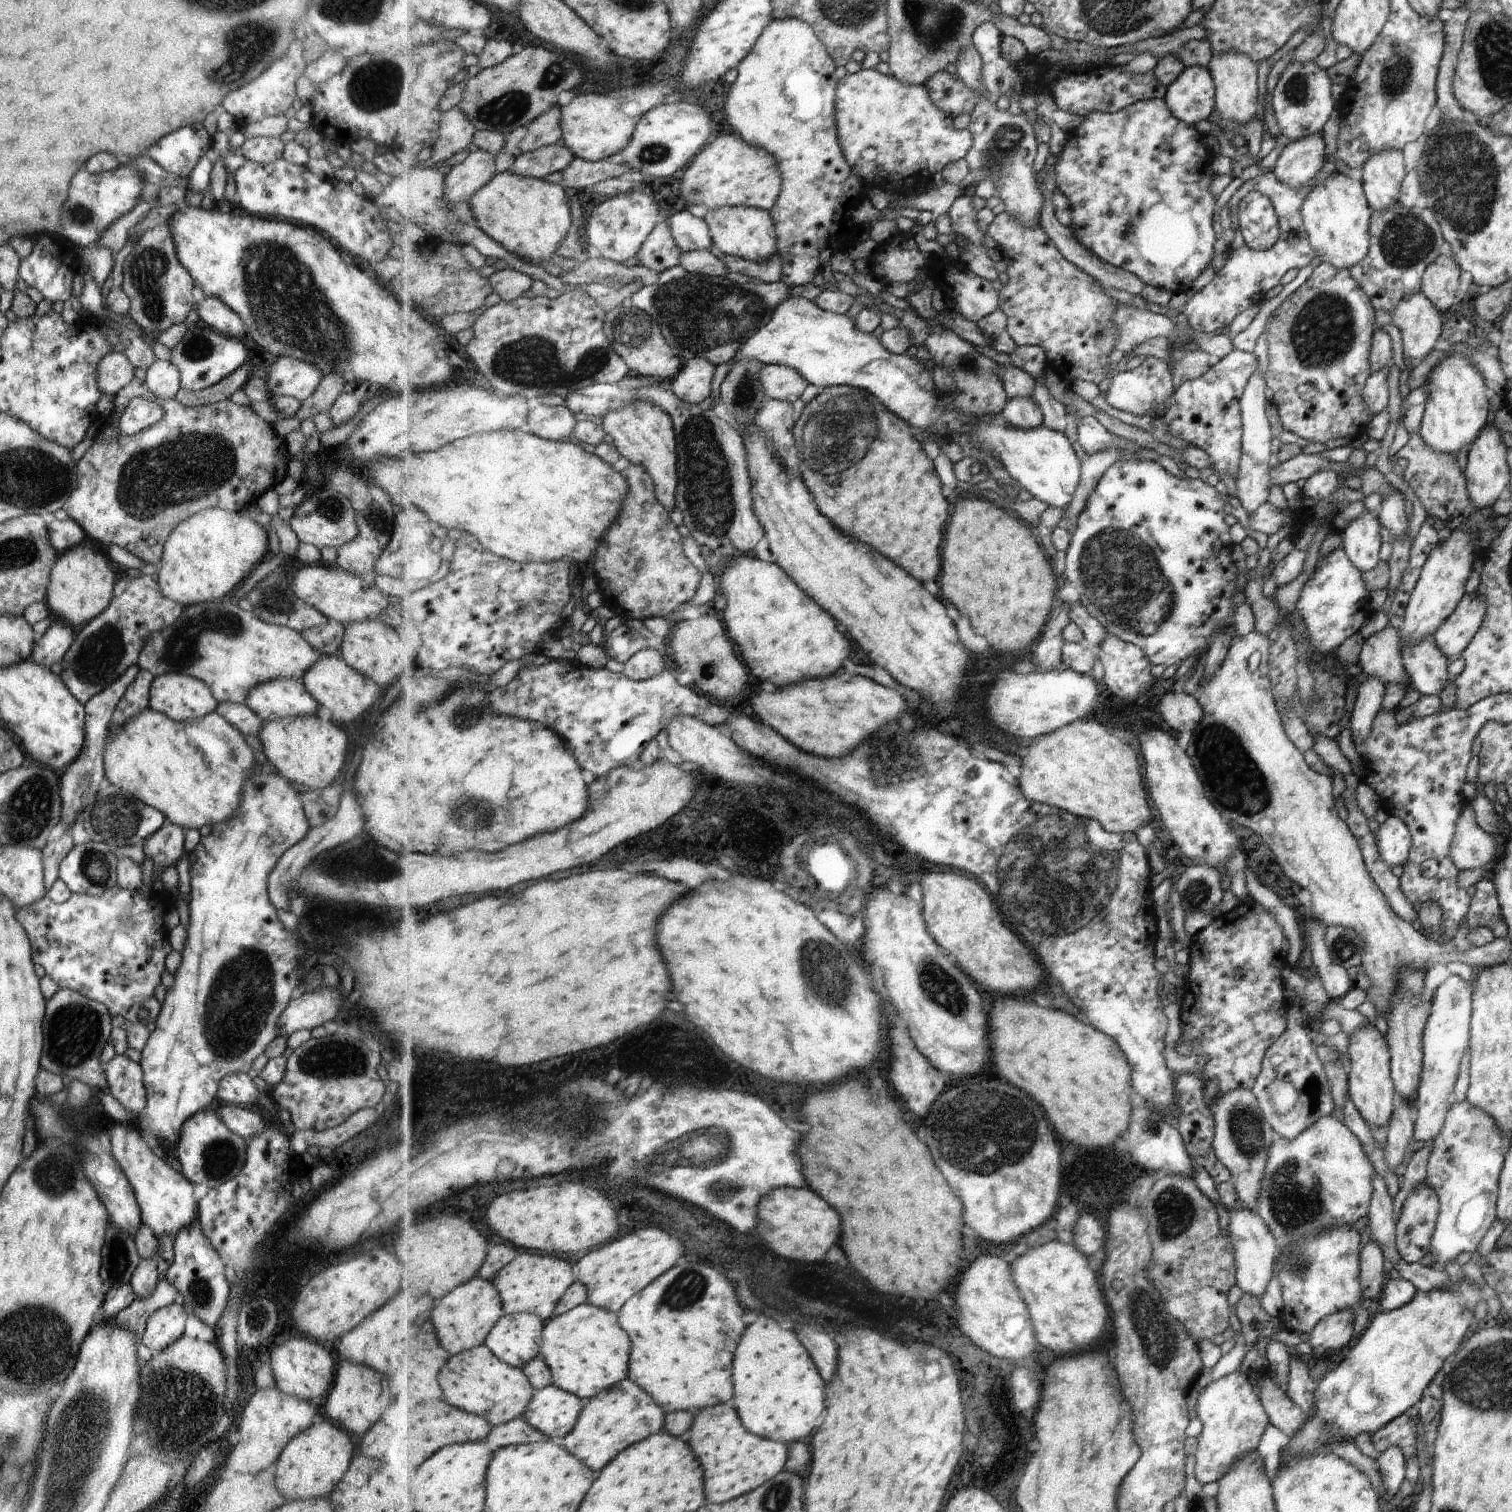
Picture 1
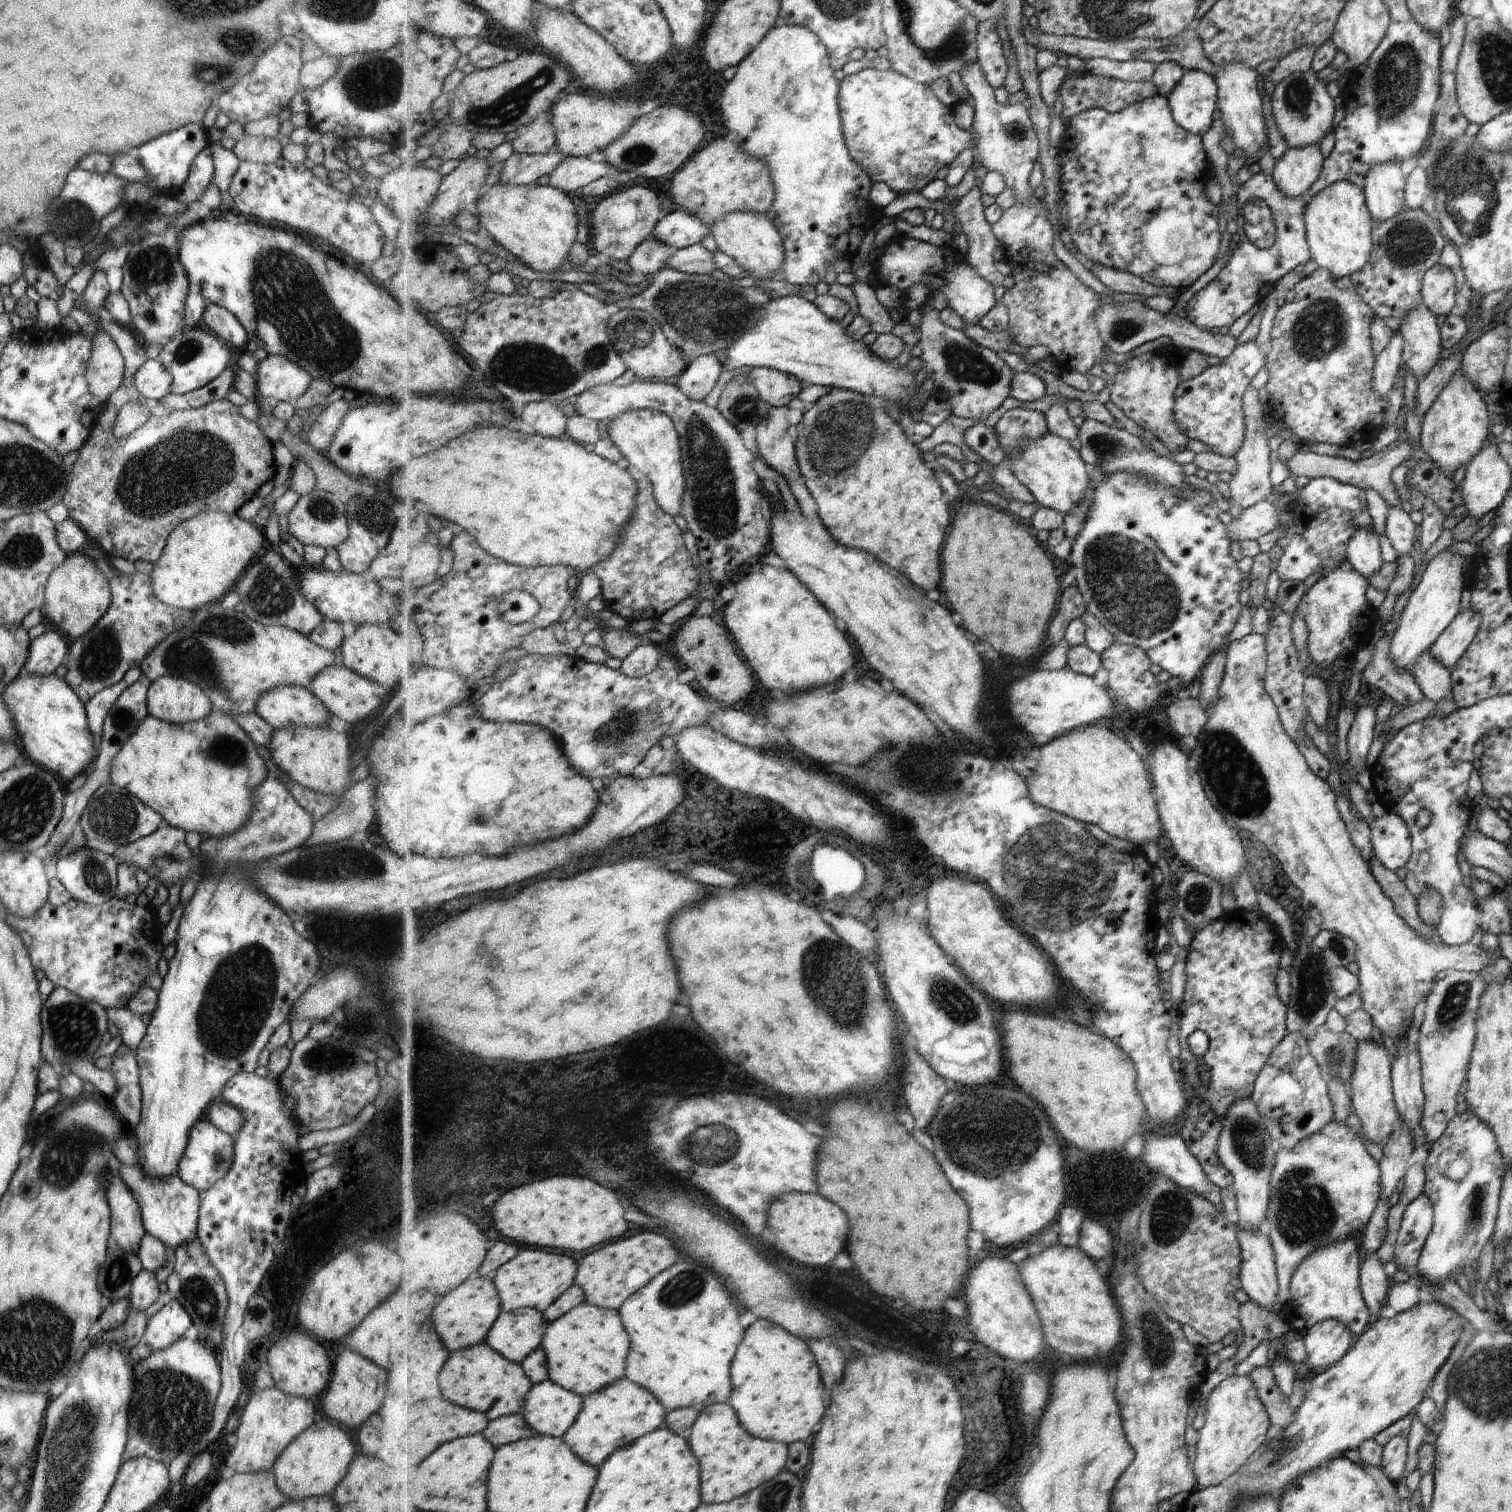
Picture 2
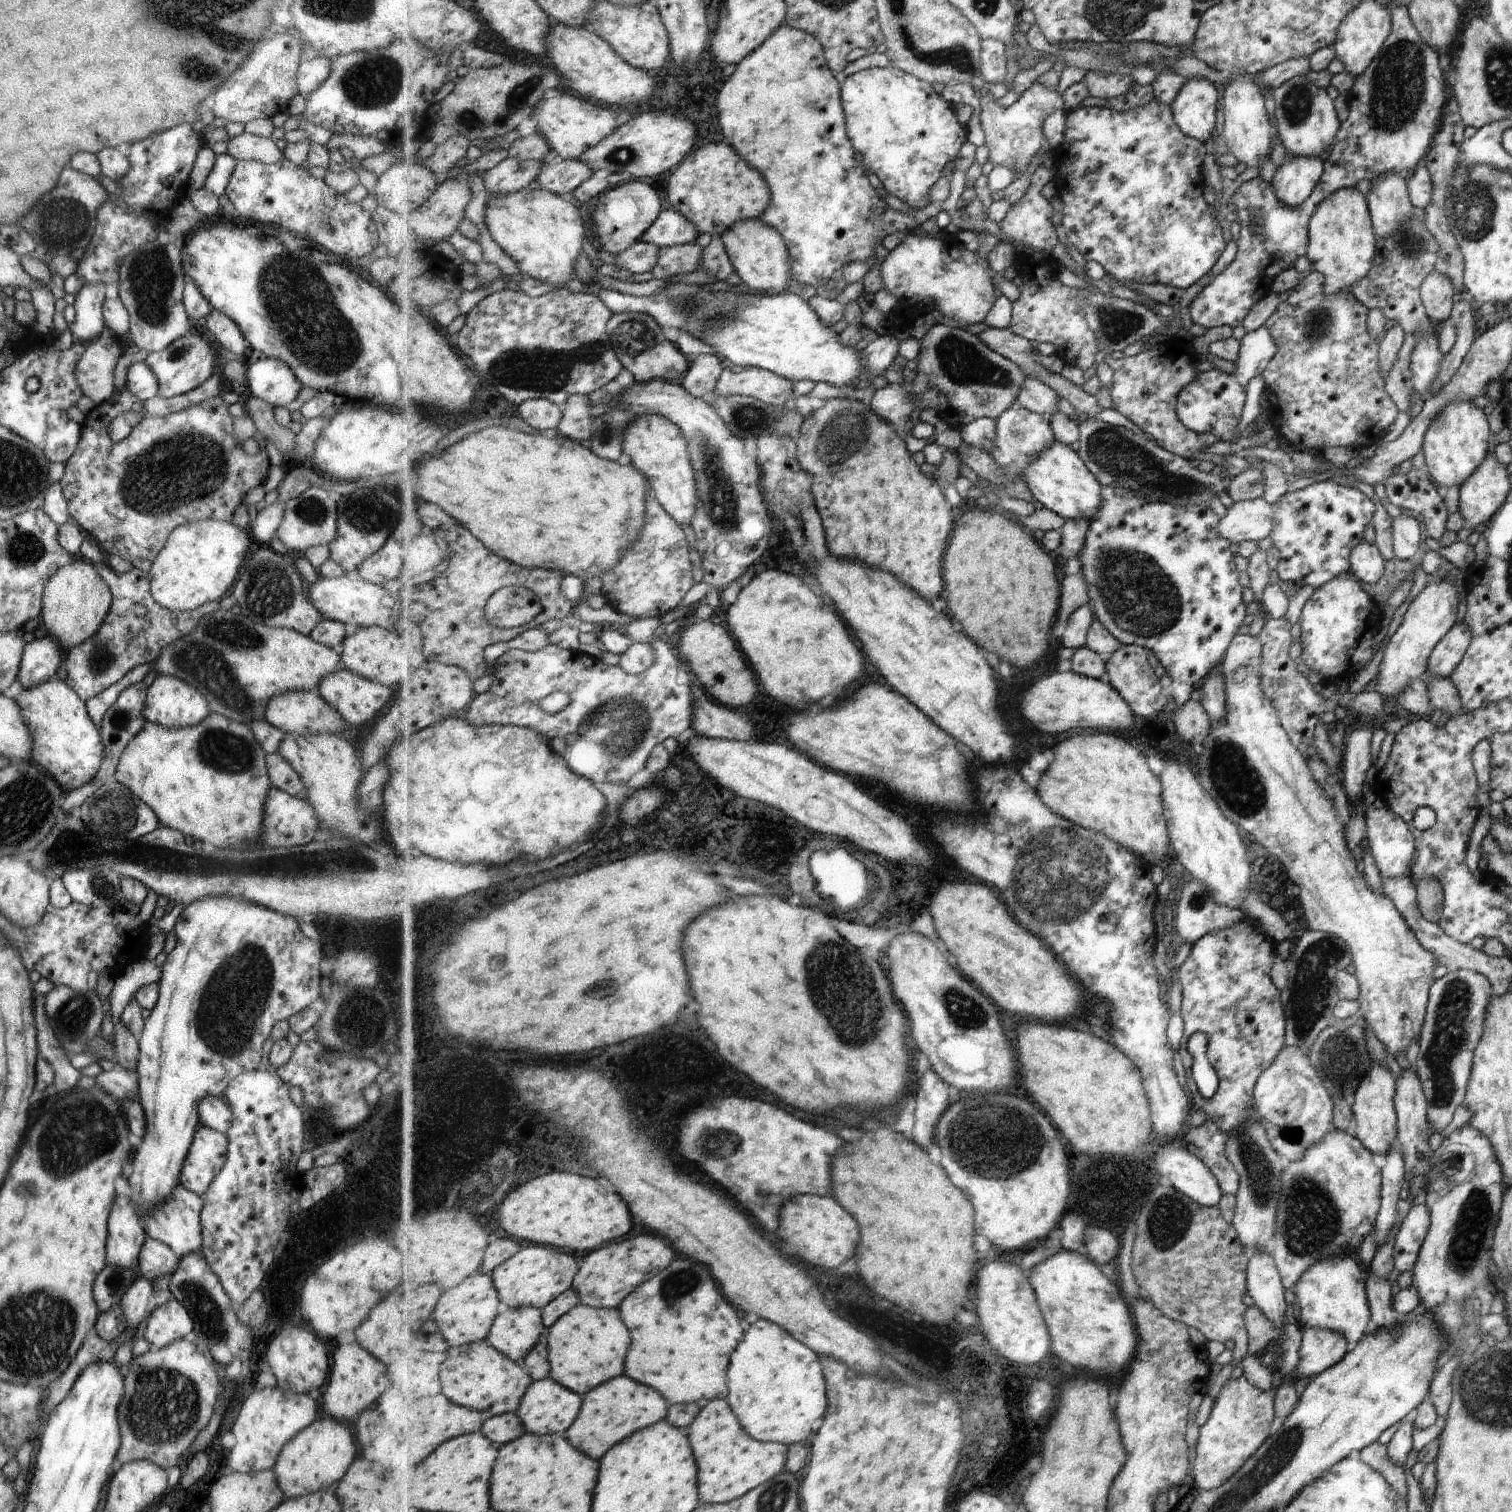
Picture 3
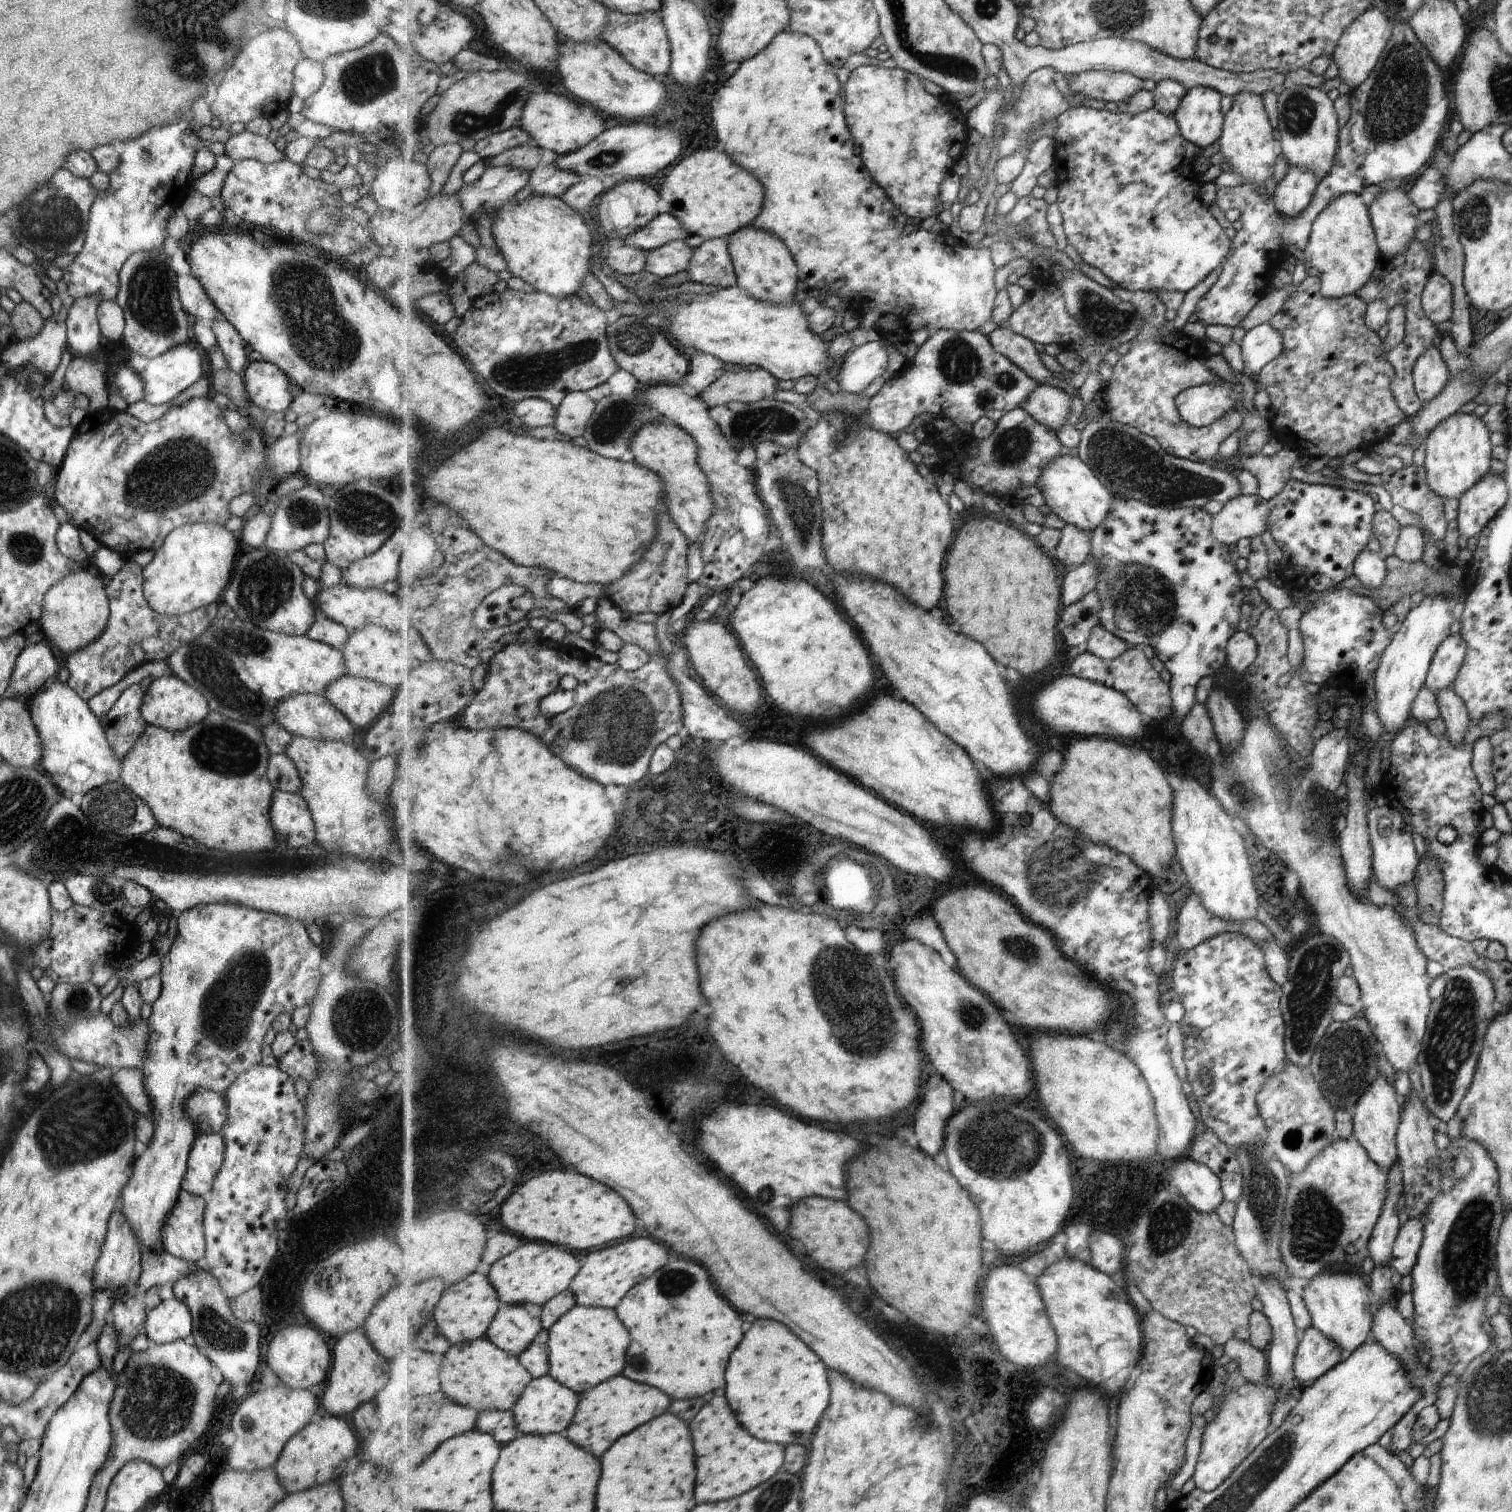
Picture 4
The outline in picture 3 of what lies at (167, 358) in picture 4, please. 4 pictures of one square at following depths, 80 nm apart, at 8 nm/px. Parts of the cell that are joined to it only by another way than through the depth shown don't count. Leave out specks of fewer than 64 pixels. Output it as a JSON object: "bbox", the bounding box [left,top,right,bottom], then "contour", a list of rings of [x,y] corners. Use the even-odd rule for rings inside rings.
{"bbox":[144,328,221,399],"contour":[[[197,328],[186,335],[179,336],[173,343],[168,344],[165,349],[148,354],[144,360],[154,371],[159,380],[159,391],[156,397],[163,399],[184,394],[199,384],[202,384],[213,372],[218,370],[221,357],[215,346],[209,343],[208,338]]]}

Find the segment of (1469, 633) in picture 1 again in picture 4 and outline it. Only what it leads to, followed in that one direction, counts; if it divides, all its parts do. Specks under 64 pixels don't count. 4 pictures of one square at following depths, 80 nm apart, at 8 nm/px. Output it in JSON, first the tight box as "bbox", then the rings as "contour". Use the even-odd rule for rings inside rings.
{"bbox":[1424,633,1466,694],"contour":[[[1460,633],[1448,635],[1442,644],[1438,645],[1424,682],[1434,694],[1438,689],[1452,686],[1462,666],[1466,649],[1466,641]]]}

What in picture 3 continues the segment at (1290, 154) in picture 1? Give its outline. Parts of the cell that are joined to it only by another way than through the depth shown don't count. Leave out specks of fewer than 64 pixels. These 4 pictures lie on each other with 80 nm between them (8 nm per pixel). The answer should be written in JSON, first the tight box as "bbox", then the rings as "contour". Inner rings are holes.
{"bbox":[1271,154,1323,207],"contour":[[[1287,154],[1271,181],[1279,203],[1287,207],[1301,205],[1318,184],[1323,173],[1323,161],[1320,157]]]}

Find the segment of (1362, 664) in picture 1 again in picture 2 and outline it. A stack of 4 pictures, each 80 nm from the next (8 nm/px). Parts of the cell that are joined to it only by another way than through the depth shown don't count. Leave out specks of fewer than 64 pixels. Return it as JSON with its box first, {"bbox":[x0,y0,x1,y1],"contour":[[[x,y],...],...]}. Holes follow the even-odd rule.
{"bbox":[1363,633,1423,704],"contour":[[[1386,633],[1374,645],[1374,653],[1363,671],[1364,686],[1372,690],[1382,690],[1386,696],[1398,704],[1418,702],[1423,696],[1414,677],[1408,670],[1397,667],[1390,652],[1393,635]]]}

